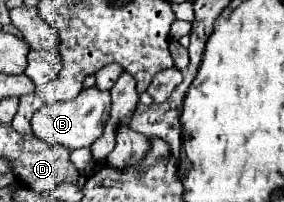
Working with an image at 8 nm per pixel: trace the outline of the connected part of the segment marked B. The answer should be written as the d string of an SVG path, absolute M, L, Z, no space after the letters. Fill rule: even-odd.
M92 86L82 90L74 100L44 104L38 112L34 112L30 124L36 138L52 146L64 146L72 152L76 148L90 146L94 140L102 136L108 120L108 112L110 112L110 92L102 92L96 86Z

